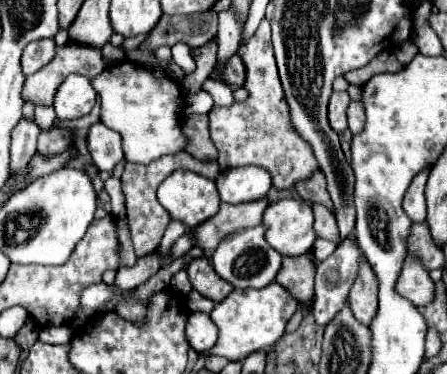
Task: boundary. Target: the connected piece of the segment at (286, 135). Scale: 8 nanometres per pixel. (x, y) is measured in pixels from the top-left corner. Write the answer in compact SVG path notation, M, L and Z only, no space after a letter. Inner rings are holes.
M263 19L255 35L237 51L241 59L247 63L247 79L245 89L249 91L249 99L243 103L235 103L229 109L215 107L209 113L209 131L211 139L219 151L221 169L235 165L259 165L271 171L273 185L277 189L285 189L295 185L295 181L307 179L315 169L315 157L311 155L311 147L295 135L289 119L287 119L287 103L283 99L283 87L277 75L277 65L271 47L271 27L269 21Z

